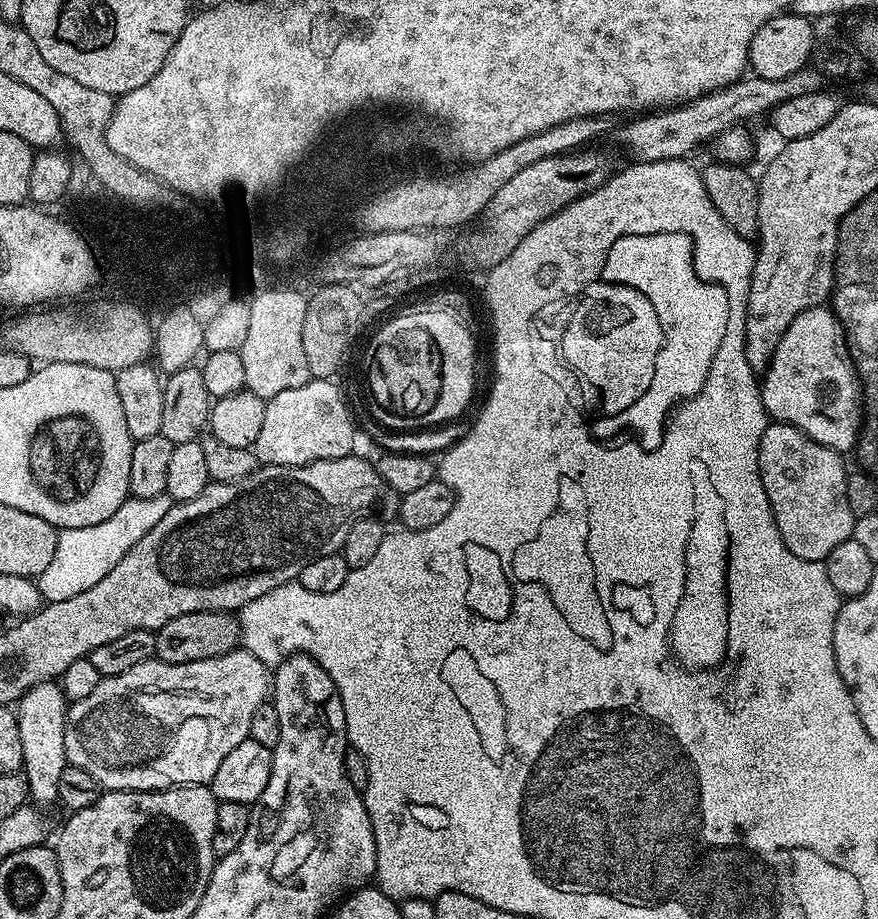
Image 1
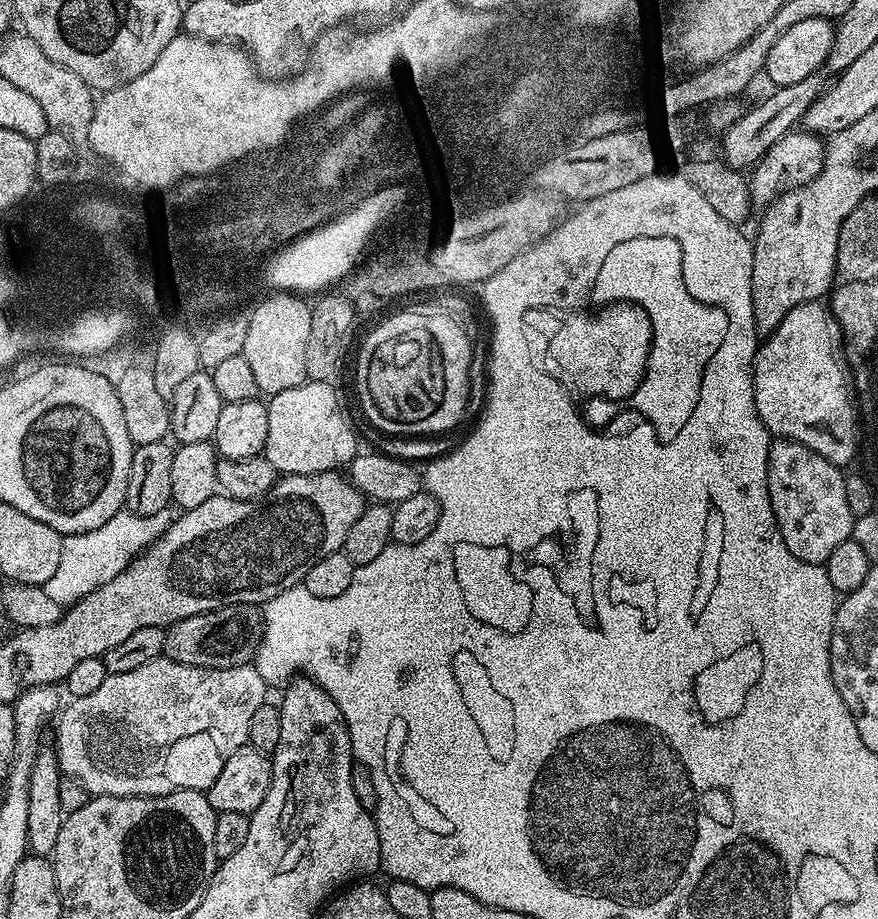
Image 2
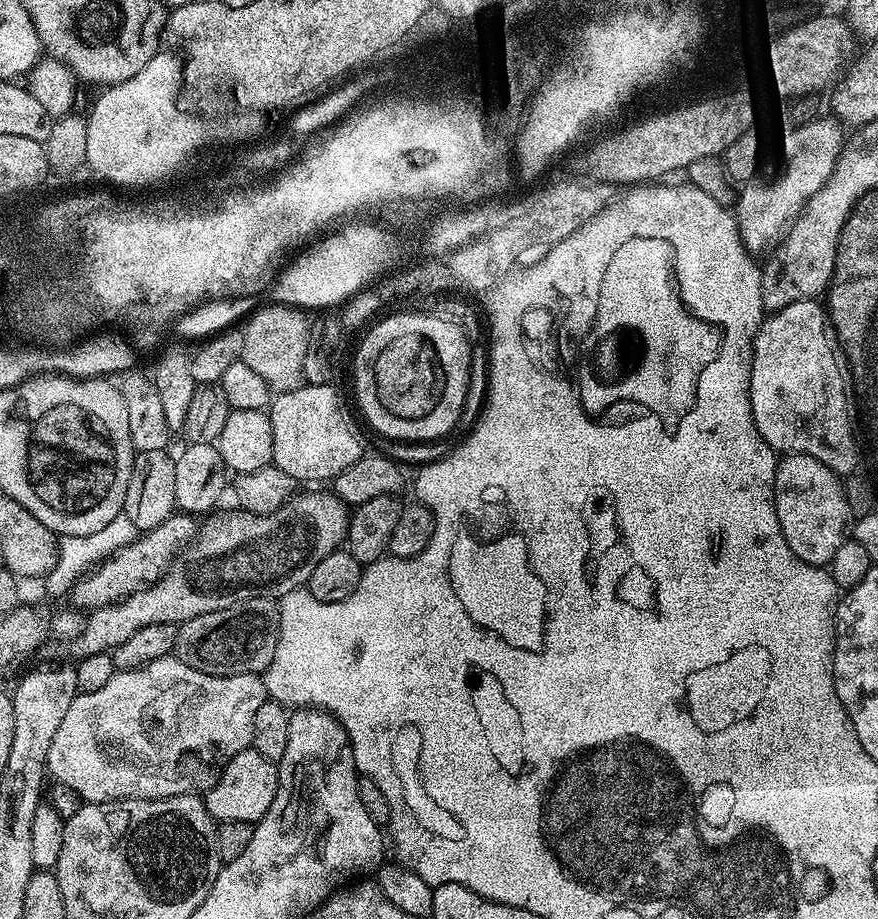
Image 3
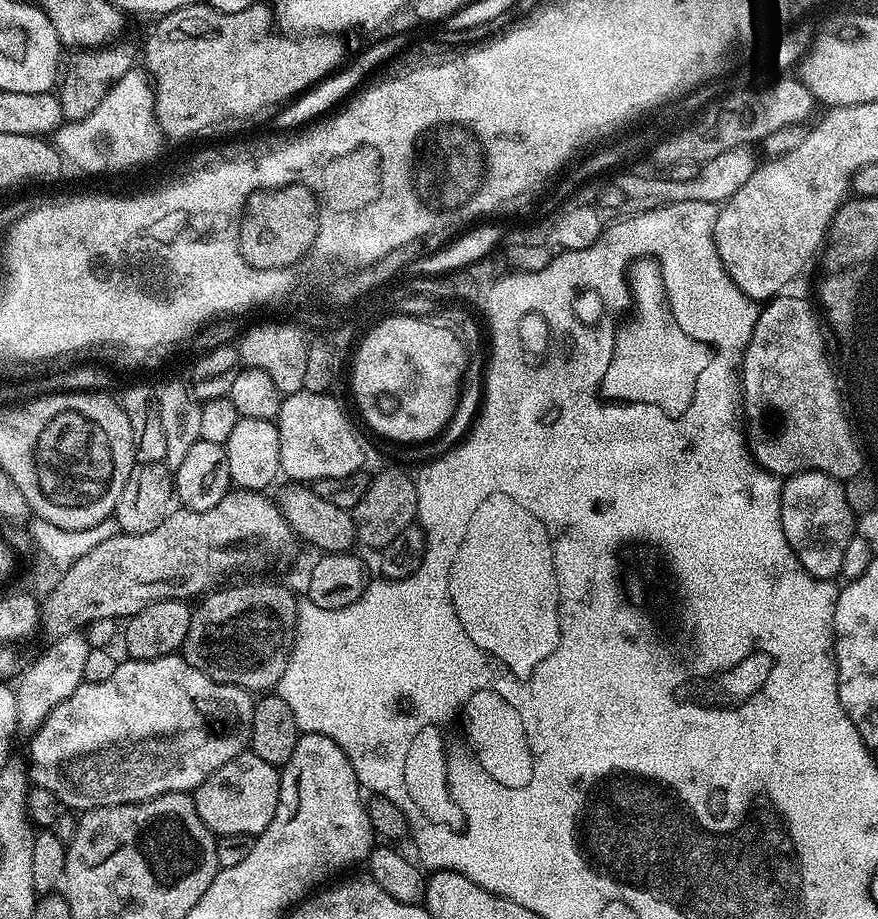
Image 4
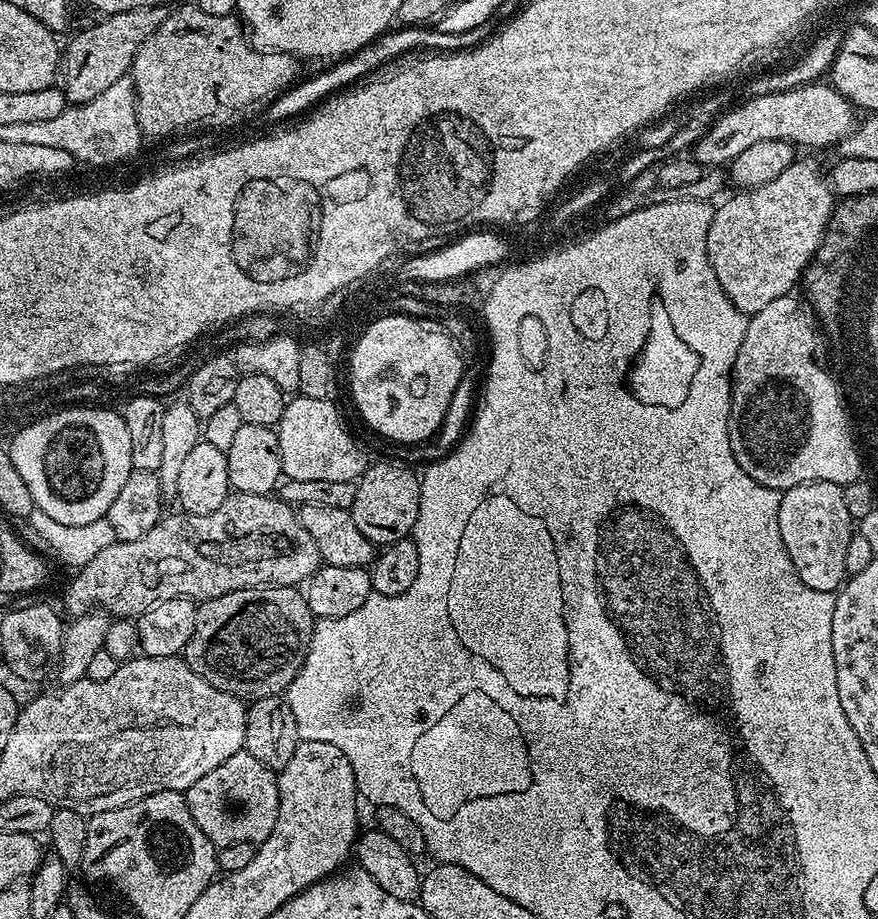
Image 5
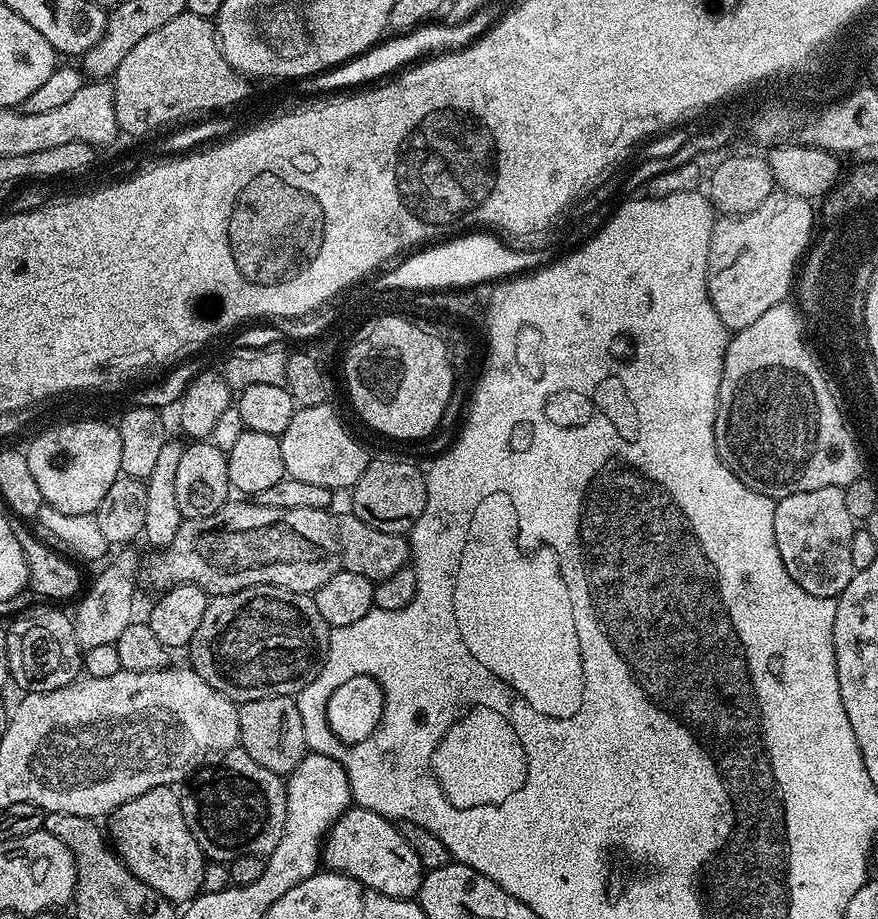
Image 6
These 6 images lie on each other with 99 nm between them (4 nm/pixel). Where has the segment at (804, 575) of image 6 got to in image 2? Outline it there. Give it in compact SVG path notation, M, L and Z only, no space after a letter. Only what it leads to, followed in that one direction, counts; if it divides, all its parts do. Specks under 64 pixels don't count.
M773 439L768 455L768 493L782 538L802 562L827 565L837 546L852 539L854 517L846 502L846 476L822 454L796 440Z

